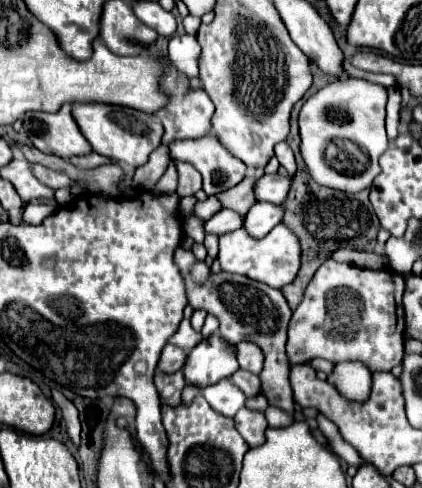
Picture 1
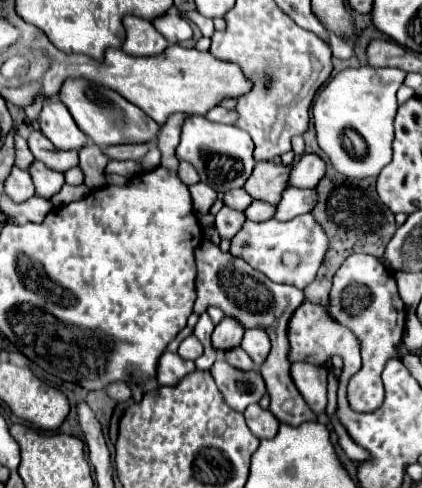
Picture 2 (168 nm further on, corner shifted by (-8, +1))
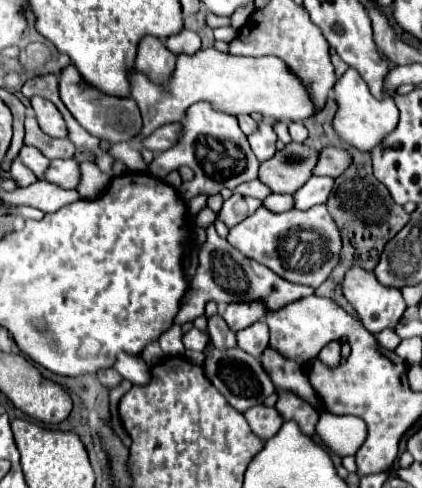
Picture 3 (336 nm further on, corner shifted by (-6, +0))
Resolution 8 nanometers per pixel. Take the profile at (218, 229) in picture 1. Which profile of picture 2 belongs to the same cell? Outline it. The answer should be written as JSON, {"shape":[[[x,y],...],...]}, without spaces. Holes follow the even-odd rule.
{"shape":[[[254,201],[246,211],[248,219],[256,219],[256,221],[268,221],[274,217],[276,213],[276,205],[270,205],[270,203],[264,203],[264,201]]]}

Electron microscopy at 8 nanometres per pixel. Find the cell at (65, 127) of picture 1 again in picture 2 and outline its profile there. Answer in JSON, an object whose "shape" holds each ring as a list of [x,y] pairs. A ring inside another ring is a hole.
{"shape":[[[50,99],[40,111],[40,131],[62,149],[80,149],[86,145],[86,135],[76,127],[70,111],[60,99]]]}

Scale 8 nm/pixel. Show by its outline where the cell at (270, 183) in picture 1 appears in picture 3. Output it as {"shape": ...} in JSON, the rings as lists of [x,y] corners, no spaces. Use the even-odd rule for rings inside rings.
{"shape":[[[324,148],[318,154],[318,164],[314,166],[314,176],[340,176],[350,164],[350,156],[342,148]]]}

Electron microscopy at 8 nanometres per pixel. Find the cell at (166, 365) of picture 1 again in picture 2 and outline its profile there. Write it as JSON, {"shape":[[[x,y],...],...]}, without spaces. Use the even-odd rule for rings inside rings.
{"shape":[[[190,335],[180,343],[178,355],[184,357],[184,359],[192,359],[192,361],[202,355],[202,343],[196,339],[196,335]]]}

